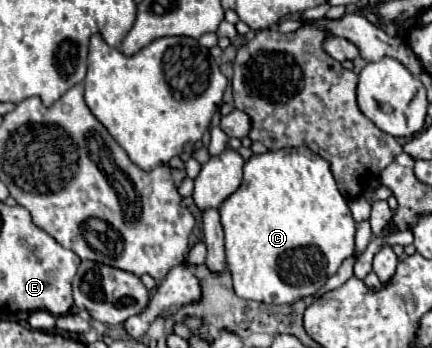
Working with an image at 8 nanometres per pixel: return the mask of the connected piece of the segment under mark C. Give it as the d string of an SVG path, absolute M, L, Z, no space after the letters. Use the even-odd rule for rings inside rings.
M282 148L282 150L268 150L264 154L254 154L244 164L244 180L242 180L240 188L234 194L230 194L220 204L218 210L220 210L220 222L224 228L224 236L226 236L226 260L228 260L228 270L234 278L234 290L240 298L246 298L246 300L256 300L256 302L264 302L264 304L290 304L290 302L296 302L304 296L316 296L320 292L320 288L326 284L326 280L330 276L334 276L336 270L340 268L340 264L346 258L350 258L354 252L356 222L350 214L346 200L338 192L338 186L334 182L332 172L330 172L330 164L322 156L314 154L310 148Z

